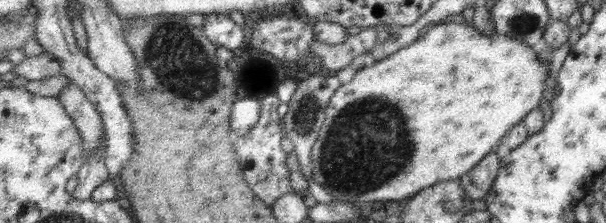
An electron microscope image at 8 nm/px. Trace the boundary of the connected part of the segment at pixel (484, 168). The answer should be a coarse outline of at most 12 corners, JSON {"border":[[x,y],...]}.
{"border":[[494,150],[460,178],[470,199],[484,201],[501,158]]}

